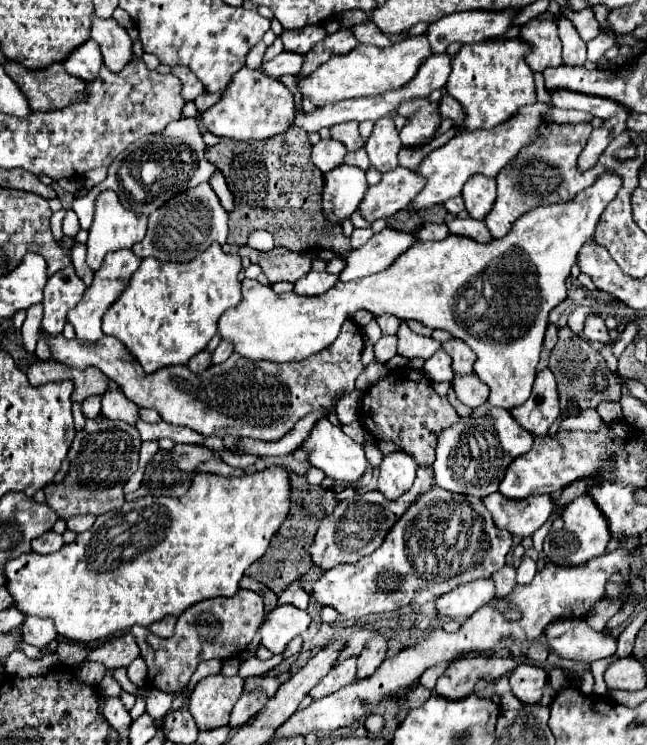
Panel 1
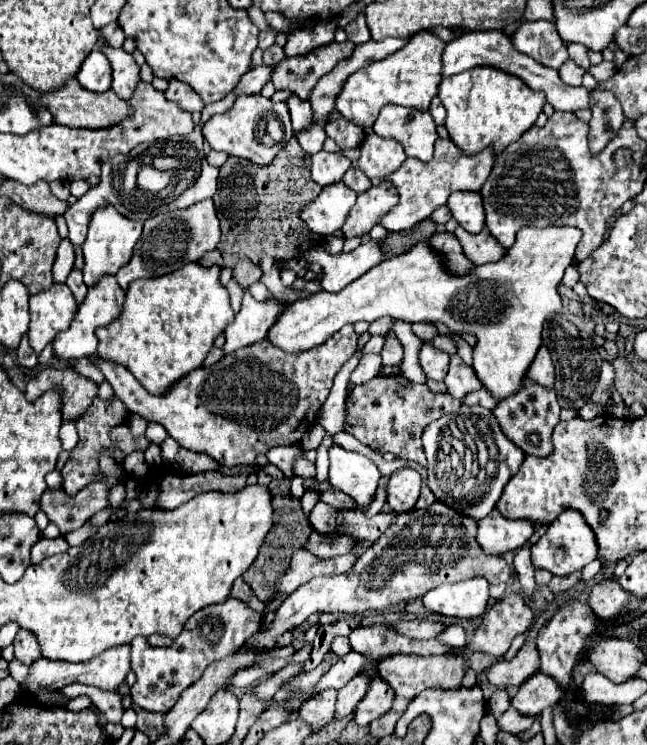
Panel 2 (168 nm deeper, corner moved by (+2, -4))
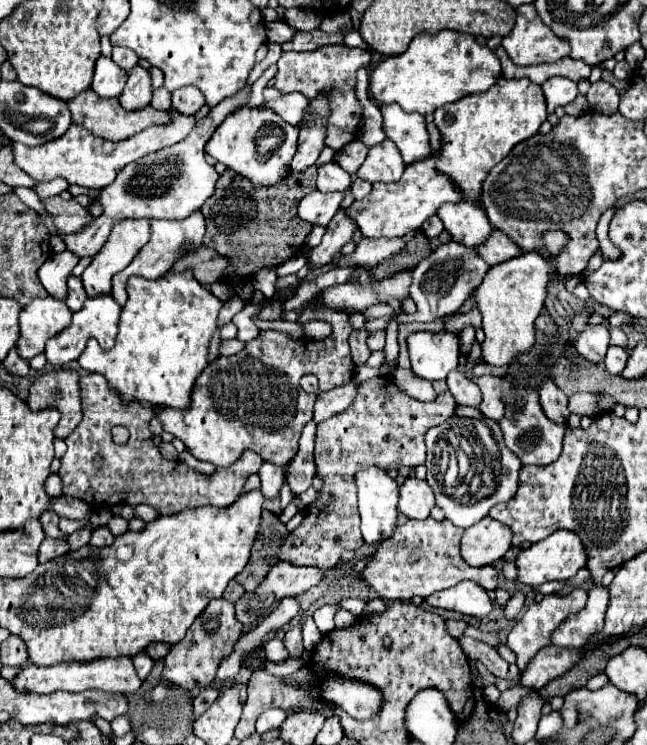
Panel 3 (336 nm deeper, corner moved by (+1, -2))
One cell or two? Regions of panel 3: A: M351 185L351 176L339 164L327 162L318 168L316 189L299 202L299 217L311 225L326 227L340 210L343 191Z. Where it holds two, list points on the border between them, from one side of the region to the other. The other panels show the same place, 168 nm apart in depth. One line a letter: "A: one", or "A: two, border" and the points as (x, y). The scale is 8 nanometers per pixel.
A: two, border (315, 189), (323, 192), (342, 192)

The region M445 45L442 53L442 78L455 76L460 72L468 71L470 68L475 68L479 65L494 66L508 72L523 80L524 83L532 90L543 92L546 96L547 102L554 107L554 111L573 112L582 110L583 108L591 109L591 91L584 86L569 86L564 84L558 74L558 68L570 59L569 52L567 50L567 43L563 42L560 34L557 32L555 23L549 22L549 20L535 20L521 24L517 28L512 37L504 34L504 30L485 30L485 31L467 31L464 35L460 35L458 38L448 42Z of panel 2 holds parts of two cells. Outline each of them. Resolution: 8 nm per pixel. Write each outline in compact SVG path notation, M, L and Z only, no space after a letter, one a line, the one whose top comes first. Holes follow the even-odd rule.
M535 20L521 24L512 35L512 44L537 64L557 70L570 59L567 43L557 32L555 23Z
M504 30L467 31L464 35L448 42L442 53L442 78L455 76L479 65L494 66L523 80L532 90L543 92L547 102L554 107L554 111L573 112L583 108L591 109L591 91L584 86L569 86L560 79L557 70L537 64L519 50L514 48L512 38L504 34Z

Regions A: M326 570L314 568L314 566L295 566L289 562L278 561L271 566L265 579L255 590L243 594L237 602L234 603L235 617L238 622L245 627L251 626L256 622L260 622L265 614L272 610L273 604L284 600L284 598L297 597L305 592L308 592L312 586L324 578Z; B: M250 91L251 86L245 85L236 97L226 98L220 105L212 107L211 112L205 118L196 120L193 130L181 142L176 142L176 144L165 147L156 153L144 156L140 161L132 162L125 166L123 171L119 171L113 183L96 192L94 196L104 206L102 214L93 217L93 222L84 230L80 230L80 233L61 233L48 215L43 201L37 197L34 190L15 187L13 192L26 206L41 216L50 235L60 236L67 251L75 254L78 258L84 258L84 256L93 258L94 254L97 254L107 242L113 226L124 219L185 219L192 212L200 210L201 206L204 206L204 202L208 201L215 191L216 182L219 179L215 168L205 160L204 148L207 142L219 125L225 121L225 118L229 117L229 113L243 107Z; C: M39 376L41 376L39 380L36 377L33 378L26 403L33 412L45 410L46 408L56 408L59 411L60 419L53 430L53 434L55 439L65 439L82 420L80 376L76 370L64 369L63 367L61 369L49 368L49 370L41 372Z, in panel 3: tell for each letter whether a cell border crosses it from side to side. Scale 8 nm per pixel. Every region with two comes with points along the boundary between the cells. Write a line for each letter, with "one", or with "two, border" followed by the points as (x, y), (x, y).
A: one
B: one
C: one

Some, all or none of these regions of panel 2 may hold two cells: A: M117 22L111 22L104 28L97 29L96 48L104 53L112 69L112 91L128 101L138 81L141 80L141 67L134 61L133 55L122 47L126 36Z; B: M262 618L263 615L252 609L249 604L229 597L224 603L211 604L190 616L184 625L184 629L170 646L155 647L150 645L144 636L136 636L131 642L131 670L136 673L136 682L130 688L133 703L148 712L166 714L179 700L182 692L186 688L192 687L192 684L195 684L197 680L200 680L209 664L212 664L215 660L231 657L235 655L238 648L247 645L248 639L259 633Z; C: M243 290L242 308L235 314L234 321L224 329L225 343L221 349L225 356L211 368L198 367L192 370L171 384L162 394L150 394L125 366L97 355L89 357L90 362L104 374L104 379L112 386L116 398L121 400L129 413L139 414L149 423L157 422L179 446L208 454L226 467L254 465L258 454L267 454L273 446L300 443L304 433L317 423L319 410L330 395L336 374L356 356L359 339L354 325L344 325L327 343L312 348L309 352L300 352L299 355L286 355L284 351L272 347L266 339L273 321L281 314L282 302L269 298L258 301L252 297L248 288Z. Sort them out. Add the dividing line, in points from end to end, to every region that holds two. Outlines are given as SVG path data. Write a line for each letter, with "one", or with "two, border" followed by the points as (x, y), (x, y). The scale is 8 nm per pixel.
A: two, border (100, 29), (99, 35), (107, 43), (113, 47), (122, 47)
B: one
C: two, border (265, 339), (244, 345), (225, 355)

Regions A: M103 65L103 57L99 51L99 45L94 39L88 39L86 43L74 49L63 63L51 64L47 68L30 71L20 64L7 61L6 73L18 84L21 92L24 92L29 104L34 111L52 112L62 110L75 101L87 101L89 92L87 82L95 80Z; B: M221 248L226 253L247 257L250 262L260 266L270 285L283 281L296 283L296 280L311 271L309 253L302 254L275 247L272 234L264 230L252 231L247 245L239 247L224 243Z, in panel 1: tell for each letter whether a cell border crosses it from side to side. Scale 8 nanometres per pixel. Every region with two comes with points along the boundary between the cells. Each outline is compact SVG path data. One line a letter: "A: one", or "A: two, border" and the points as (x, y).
A: two, border (63, 63), (62, 66), (70, 74), (86, 82)
B: two, border (246, 245), (262, 251), (275, 247)

